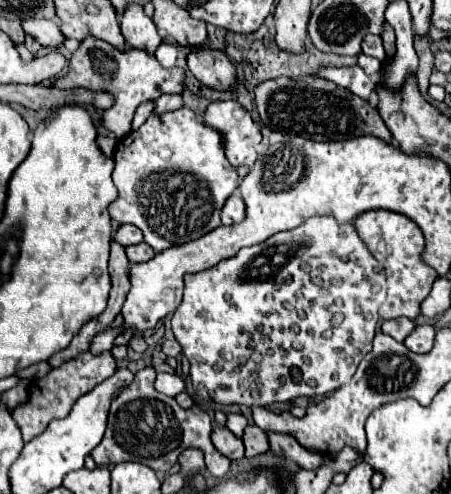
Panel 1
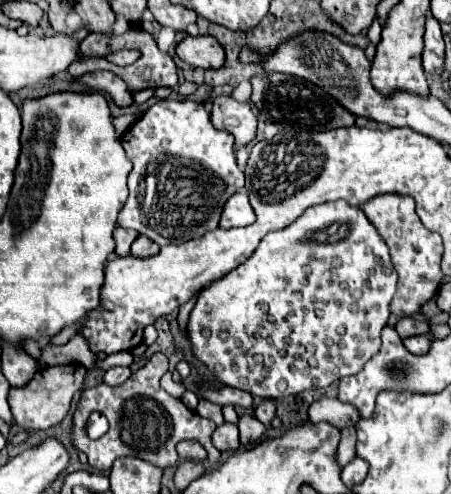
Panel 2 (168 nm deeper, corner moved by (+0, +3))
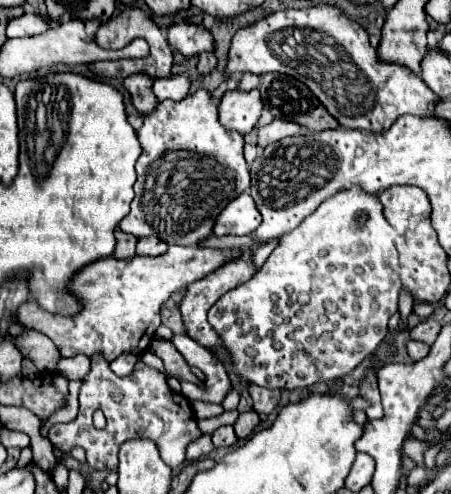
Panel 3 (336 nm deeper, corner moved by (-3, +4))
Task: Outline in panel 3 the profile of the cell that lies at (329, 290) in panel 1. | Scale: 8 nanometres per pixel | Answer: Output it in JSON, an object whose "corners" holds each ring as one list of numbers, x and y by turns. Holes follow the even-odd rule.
{"corners":[[349,188,345,192,339,192,335,196,331,196,329,200,325,200,311,216,307,216,295,230,291,230,289,234,279,238,277,248,269,254,269,258,265,260,265,264,255,272,255,276,243,284,239,284,239,288,233,288,229,292,225,292,209,310,209,324,213,326,213,330,217,332,217,336,223,342,223,348,227,350,231,364,233,364,233,372,247,384,257,384,263,388,279,388,279,390,295,390,295,388,307,388,315,382,329,382,329,380,337,380,347,376,351,370,355,370,377,346,379,342,387,336,387,320,399,310,399,290,401,290,401,282,399,282,399,262,397,262,397,248,395,248,395,230,391,228,391,224,385,220,383,216,383,208,377,196,369,196,367,192,363,192,361,188]]}

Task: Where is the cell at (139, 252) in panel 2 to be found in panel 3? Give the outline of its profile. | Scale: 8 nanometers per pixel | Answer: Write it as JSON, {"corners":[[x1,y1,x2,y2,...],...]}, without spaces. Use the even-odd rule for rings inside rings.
{"corners":[[145,236,139,238,137,242,137,254,139,256,159,256,163,252,167,252,167,244,163,244,163,240,159,240,157,236]]}

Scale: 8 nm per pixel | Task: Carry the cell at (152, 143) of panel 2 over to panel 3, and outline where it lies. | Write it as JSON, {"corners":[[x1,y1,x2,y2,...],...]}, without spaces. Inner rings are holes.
{"corners":[[203,88,177,102,159,102,157,108,149,116,145,116,143,126,137,130,137,140,143,152,135,166,137,182,131,212,119,222,119,228,123,232,129,232,137,238,157,236,167,244,199,244,213,234,213,226,221,210,245,188,249,188,249,168,243,158,243,136,239,136,239,132,229,132,219,124,217,106,211,94]]}

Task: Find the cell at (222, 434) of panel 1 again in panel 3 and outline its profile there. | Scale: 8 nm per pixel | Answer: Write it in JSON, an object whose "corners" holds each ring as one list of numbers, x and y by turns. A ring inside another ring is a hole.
{"corners":[[221,426,213,432,213,444,215,448,221,448,221,446,231,446,237,442,237,436,233,432,233,426]]}

